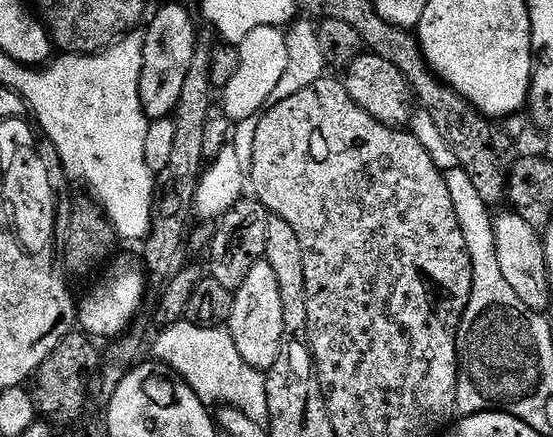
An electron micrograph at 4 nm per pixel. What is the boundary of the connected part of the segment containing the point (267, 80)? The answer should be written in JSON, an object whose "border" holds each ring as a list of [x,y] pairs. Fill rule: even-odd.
{"border":[[[260,26],[255,28],[239,44],[239,69],[231,76],[231,84],[223,91],[223,107],[230,123],[256,119],[270,105],[277,85],[291,70],[291,55],[285,39],[286,31],[279,26]],[[270,97],[270,98],[269,98]]]}

